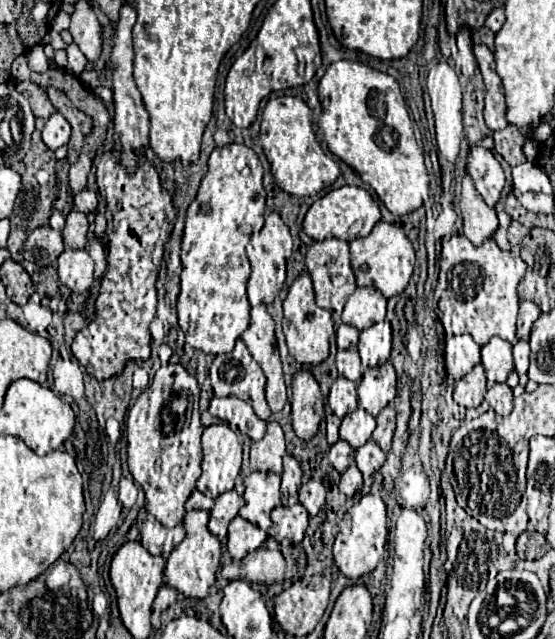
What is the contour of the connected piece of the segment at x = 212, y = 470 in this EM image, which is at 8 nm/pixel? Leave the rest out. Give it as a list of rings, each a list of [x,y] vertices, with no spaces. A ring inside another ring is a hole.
[[[212,424],[202,434],[202,452],[202,474],[196,488],[210,498],[218,498],[234,488],[242,464],[242,444],[226,424]]]

